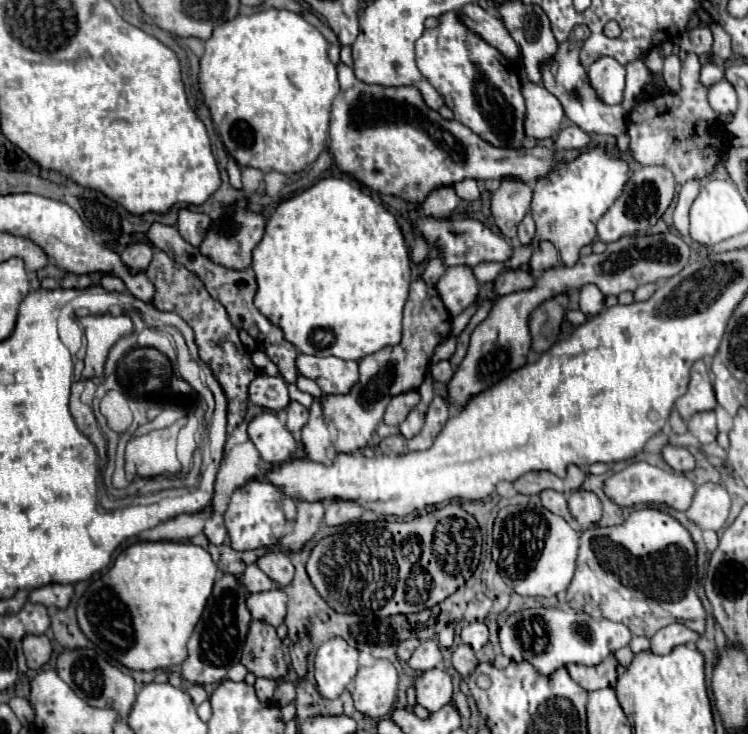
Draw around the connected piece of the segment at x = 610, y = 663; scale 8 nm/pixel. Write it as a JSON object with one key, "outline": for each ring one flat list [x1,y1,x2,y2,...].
{"outline":[[609,656,607,660,603,660,601,664,597,666,567,666,567,672,571,674,571,678,581,686,585,688,587,692,593,692,593,690,601,690,601,688,609,688,615,684,615,678,617,678,617,662,613,656]]}

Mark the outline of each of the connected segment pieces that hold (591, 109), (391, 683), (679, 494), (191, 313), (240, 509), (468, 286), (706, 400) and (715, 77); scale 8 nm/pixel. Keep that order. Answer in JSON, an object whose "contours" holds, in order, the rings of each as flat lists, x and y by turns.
{"contours":[[[569,42,559,46,559,60,553,58,549,64,543,66,543,86,559,98,559,102,565,108,565,114,569,120,573,120,577,126,581,126,589,134,611,134,611,106,597,100,593,88,589,86,587,72,579,64,579,48,571,46]],[[389,660,359,668,353,690,355,708,365,716,387,716,397,698,397,682,397,670]],[[631,462,621,472,609,476,603,484,603,492,617,504,617,506,633,506,633,504,653,504,653,506,669,506,673,510,685,512,691,504,689,494,693,498,695,484,685,474,665,472,657,466,651,466,647,462]],[[155,250,153,252,153,262,149,264,145,272,155,286,155,296,153,296,153,306,161,312,177,312,195,332,195,344,199,348,199,358,213,370,213,376,217,376,217,382,221,384,225,396,227,396,227,420,229,428,235,428,247,408,247,400,243,400,243,392,247,390,249,382,257,376,257,366,251,362,251,356,243,350,243,344,239,340,237,328,229,322,229,316,225,308,209,296,201,280,191,274,185,266,177,264,171,260,165,252]],[[251,480,239,486,231,494,231,502,225,512,225,526,229,532,231,548,237,548,239,552,255,550,255,548,271,548,283,536,283,530,285,530,285,514,279,506,281,500,283,500,283,494,279,492,279,488,275,488,269,482]],[[451,266,437,282,437,292,451,316,461,314,469,304,475,302,479,284,473,278,471,268,467,266]],[[703,360,695,362,691,366,691,380,687,392,675,402,677,412,683,420,689,420,689,416,705,410,713,410,717,406,713,386,711,386,711,372]],[[705,64,703,68,701,68,701,82,705,84,705,86,713,86,713,84,717,84,719,80,723,80,723,70,719,68,719,66,715,66,715,64]]]}

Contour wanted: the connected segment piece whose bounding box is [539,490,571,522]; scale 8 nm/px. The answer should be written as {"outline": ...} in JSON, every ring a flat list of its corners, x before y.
{"outline":[[543,490,543,492,539,494,539,498,541,498,541,504,543,504,549,512,553,512,553,514,557,514,557,516,563,516,567,522,571,522,571,514,569,514,569,508,567,508,567,500,565,500,565,496,563,496,561,492]]}

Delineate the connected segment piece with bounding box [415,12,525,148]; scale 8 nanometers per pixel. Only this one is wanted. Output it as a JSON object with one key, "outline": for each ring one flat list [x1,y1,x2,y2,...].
{"outline":[[447,12,439,18,439,26,425,30,415,44,417,68,429,84,443,96,453,110,455,120,469,126,477,136,493,146,523,146,523,114,525,102,521,96,521,80,515,68,511,80,511,62,485,40,473,34,459,22,457,12]]}

